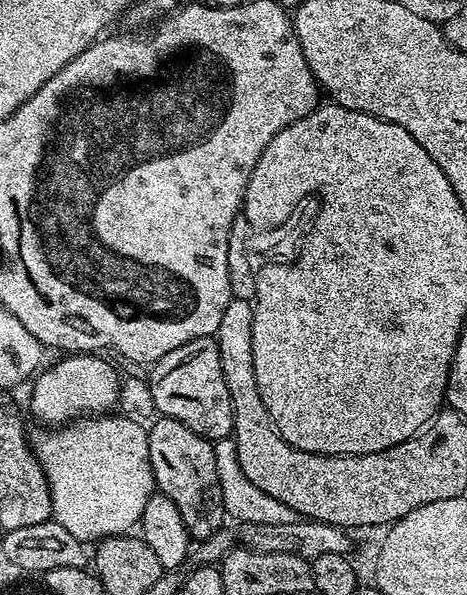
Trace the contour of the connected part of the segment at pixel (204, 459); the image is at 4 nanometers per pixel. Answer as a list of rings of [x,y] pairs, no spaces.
[[[159,417],[156,420],[155,424],[150,424],[147,440],[151,474],[155,476],[158,494],[169,497],[169,501],[177,505],[177,513],[181,513],[181,521],[185,521],[192,540],[208,539],[221,530],[225,520],[212,440],[193,433],[189,425],[181,425],[176,419]]]

